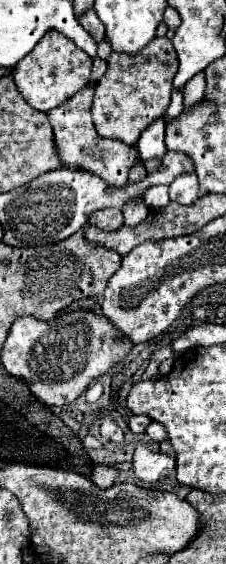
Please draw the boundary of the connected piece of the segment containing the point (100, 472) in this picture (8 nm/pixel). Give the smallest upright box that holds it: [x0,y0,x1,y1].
[90,467,118,489]

